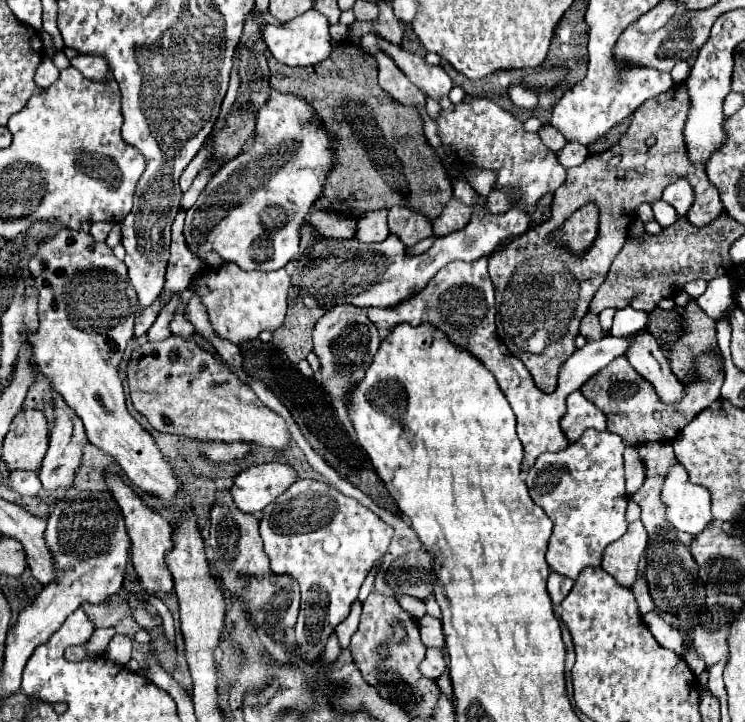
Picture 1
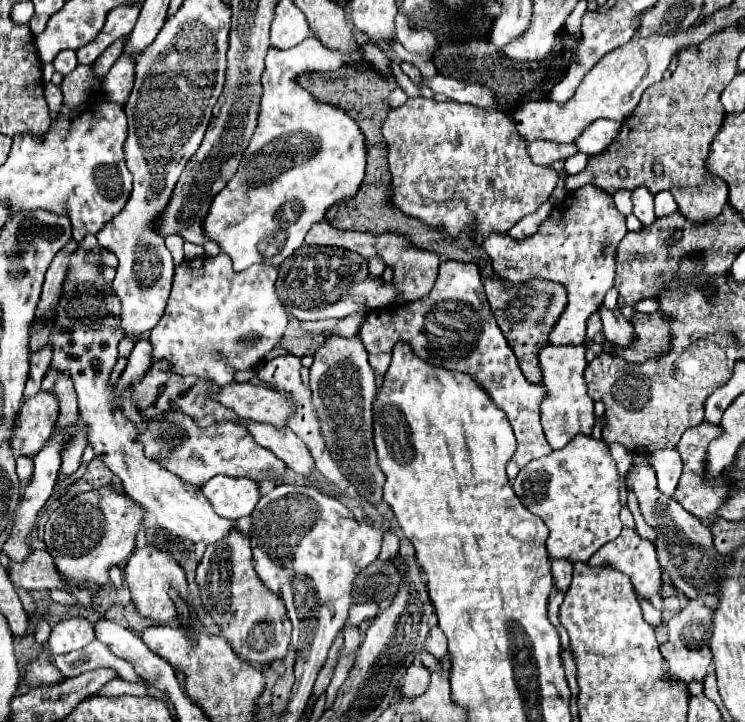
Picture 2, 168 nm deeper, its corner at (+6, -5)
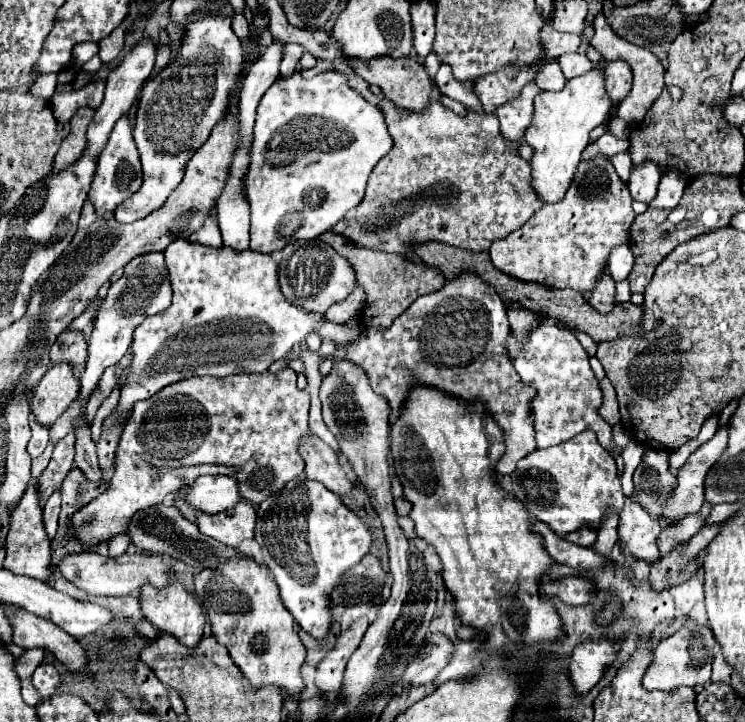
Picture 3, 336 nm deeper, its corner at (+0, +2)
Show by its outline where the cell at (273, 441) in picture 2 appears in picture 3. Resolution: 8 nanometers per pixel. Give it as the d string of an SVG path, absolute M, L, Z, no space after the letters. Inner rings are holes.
M303 436L299 442L299 454L305 460L305 476L321 482L335 494L349 494L353 482L347 478L337 454L317 436Z

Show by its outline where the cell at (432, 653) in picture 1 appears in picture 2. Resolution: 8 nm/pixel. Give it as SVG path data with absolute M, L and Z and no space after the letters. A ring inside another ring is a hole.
M411 665L401 683L401 697L415 699L427 691L429 685L429 671L423 665Z

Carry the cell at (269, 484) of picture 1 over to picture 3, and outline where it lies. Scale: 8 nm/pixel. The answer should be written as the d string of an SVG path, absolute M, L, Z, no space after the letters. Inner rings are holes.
M199 476L187 490L187 498L205 512L223 512L241 502L239 480L235 476Z

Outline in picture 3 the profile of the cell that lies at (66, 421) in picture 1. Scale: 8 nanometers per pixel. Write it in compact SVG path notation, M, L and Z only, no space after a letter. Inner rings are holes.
M61 332L59 340L51 346L51 362L61 364L67 362L71 364L71 372L75 378L81 378L85 372L85 362L87 362L87 340L83 332Z

